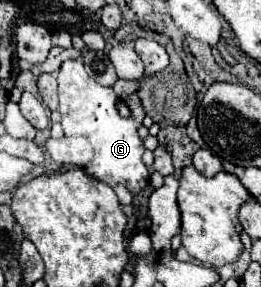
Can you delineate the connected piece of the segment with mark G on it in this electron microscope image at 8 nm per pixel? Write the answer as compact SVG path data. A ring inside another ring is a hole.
M64 61L58 71L58 95L60 95L60 113L62 113L62 127L66 135L82 135L94 147L94 161L84 167L88 175L98 181L108 183L110 187L124 185L132 195L142 191L150 177L148 169L142 163L142 155L146 151L142 139L138 137L138 127L144 119L142 103L136 95L142 81L118 81L112 87L96 85L90 75L86 75L82 61ZM116 97L124 97L130 103L132 117L122 119L114 107Z

